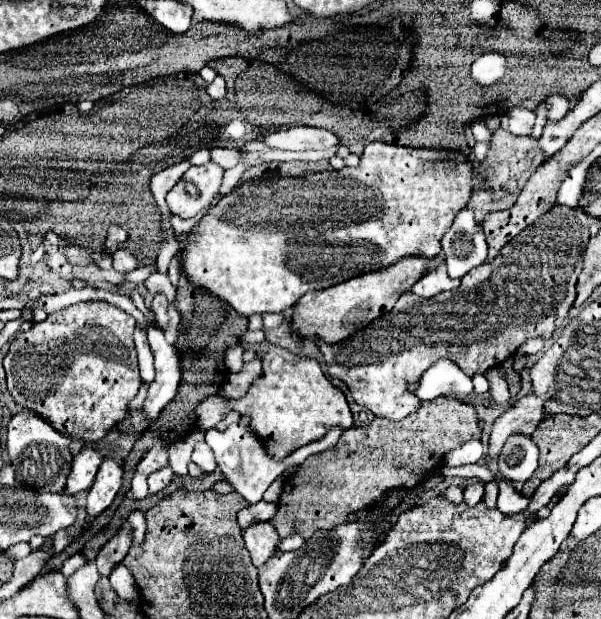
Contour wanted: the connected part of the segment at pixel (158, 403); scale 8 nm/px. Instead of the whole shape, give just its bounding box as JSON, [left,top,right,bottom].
[142,323,180,423]

